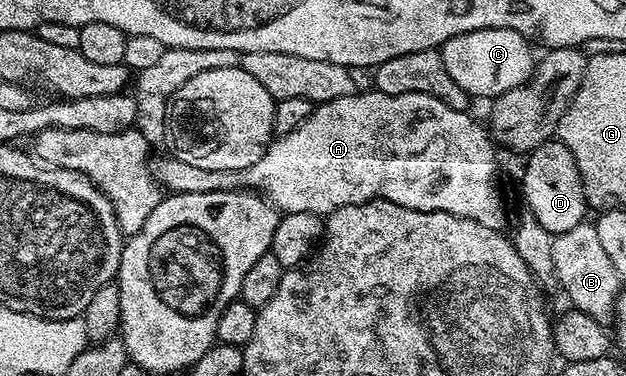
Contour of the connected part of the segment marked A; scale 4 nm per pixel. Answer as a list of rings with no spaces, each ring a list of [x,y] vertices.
[[[376,88],[368,89],[314,105],[311,116],[307,116],[299,128],[274,137],[263,156],[255,160],[251,168],[191,168],[191,164],[183,164],[183,160],[164,156],[158,162],[156,159],[155,177],[166,191],[175,194],[220,190],[260,192],[285,214],[311,212],[328,216],[347,204],[363,204],[382,198],[403,208],[415,208],[419,212],[447,212],[475,220],[475,224],[483,224],[483,228],[504,231],[510,225],[509,214],[505,211],[505,198],[497,183],[497,154],[493,151],[495,142],[490,131],[482,123],[481,127],[472,118],[472,113],[451,108],[435,96],[427,96],[423,92],[391,96]]]

